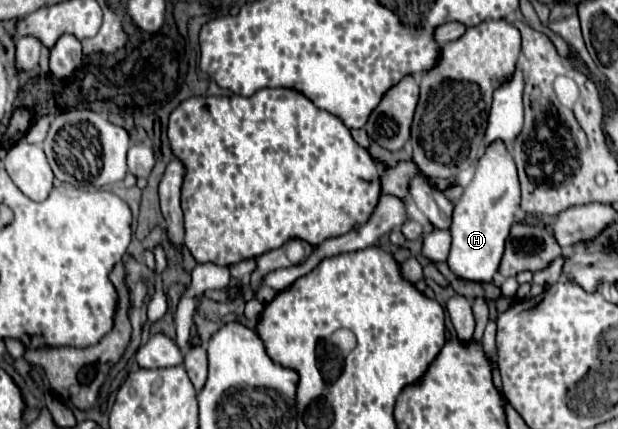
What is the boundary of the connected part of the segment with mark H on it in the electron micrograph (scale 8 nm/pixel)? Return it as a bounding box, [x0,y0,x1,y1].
[448,141,520,283]

